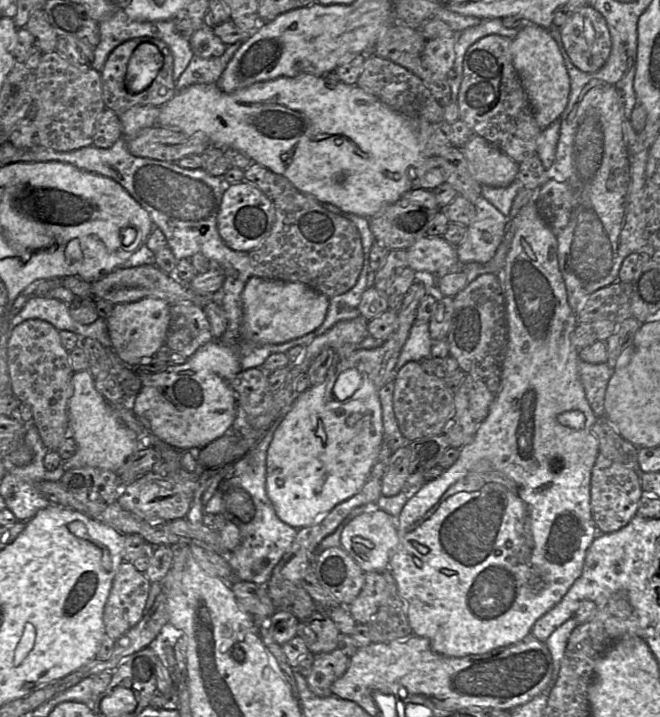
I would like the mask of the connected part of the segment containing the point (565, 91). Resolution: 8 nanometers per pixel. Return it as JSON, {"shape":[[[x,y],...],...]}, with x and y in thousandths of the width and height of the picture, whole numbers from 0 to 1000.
{"shape":[[[797,32],[776,54],[774,73],[811,167],[823,181],[848,165],[861,144],[864,109],[852,75],[832,42],[805,32]]]}

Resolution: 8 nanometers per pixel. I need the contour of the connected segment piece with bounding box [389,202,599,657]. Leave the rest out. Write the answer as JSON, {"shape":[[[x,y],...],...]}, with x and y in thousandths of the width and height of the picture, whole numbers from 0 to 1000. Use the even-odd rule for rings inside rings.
{"shape":[[[811,282],[788,293],[779,311],[782,322],[761,377],[770,439],[770,477],[758,516],[759,543],[750,551],[738,583],[715,614],[697,625],[691,644],[664,667],[642,674],[630,688],[621,688],[608,717],[597,721],[605,757],[594,771],[589,795],[600,810],[605,830],[615,842],[626,884],[647,890],[659,909],[679,916],[738,911],[802,887],[809,869],[850,837],[879,803],[889,766],[906,745],[895,713],[895,662],[908,632],[908,619],[900,604],[905,580],[895,570],[879,530],[877,488],[865,476],[876,448],[861,423],[856,393],[847,375],[844,325],[821,304]],[[632,755],[645,760],[652,768],[636,770],[626,757],[633,759]]]}

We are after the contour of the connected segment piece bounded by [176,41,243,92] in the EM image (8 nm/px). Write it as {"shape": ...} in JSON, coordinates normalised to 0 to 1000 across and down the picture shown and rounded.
{"shape":[[[362,57],[344,64],[341,73],[327,81],[312,82],[294,77],[267,113],[267,128],[294,117],[329,117],[347,85],[367,61],[368,57]]]}

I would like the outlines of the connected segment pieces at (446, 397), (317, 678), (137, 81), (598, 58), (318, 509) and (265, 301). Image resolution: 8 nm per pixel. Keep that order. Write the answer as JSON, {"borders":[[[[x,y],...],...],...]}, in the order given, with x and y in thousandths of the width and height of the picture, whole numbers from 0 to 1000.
{"borders":[[[[620,503],[611,509],[598,529],[595,566],[605,597],[617,614],[673,605],[686,582],[686,552],[671,526],[645,519],[636,505]]],[[[514,904],[477,912],[471,937],[464,944],[468,961],[486,974],[502,971],[503,954],[521,941],[529,925],[530,918]]],[[[212,60],[194,86],[192,120],[203,128],[221,124],[236,109],[247,88],[247,77],[235,61]]],[[[898,8],[864,20],[848,47],[861,79],[877,98],[902,102],[920,86],[926,50],[915,24]]],[[[545,526],[544,541],[524,558],[494,554],[497,529],[453,548],[439,573],[421,594],[405,630],[405,688],[420,720],[452,738],[471,734],[509,704],[544,686],[561,667],[564,650],[580,616],[579,568],[559,529]]],[[[380,385],[367,409],[367,476],[382,480],[429,478],[480,459],[492,446],[500,416],[471,399],[420,388]]]]}

